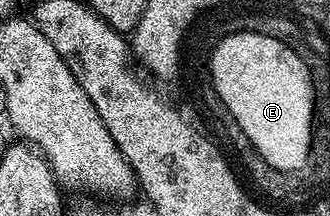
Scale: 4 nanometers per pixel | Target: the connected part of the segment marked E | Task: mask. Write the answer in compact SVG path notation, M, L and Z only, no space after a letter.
M234 32L223 37L209 53L209 74L218 80L223 99L239 117L248 136L259 145L267 160L281 168L300 164L307 147L310 92L303 65L273 40Z

